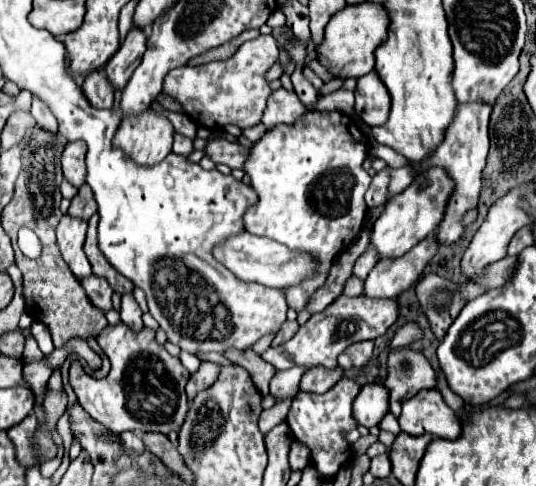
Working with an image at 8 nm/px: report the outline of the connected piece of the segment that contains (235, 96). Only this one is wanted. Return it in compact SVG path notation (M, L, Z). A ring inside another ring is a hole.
M258 36L244 42L238 52L224 62L210 62L200 66L174 68L164 78L164 94L176 100L192 122L204 128L224 128L228 124L238 128L256 126L262 118L266 102L272 94L270 82L266 78L268 70L278 62L280 44L276 38Z

